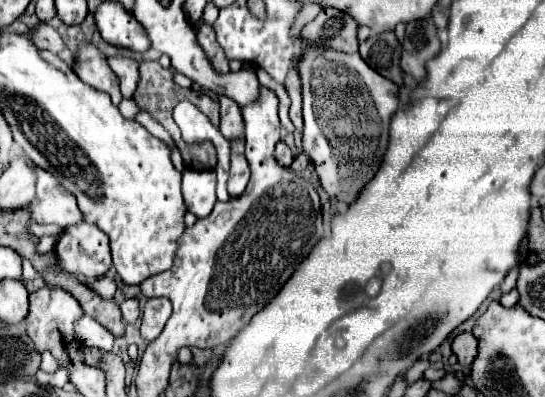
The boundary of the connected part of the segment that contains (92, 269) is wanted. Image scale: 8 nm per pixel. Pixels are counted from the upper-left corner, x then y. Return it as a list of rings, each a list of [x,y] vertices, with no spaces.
[[[83,220],[57,236],[55,256],[57,264],[69,274],[95,280],[105,276],[111,266],[109,238],[95,224]]]

